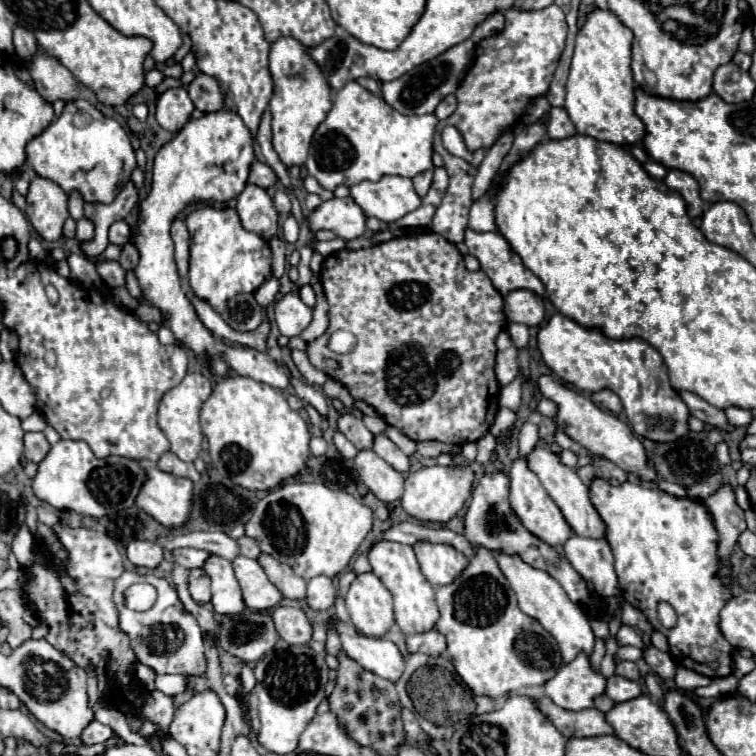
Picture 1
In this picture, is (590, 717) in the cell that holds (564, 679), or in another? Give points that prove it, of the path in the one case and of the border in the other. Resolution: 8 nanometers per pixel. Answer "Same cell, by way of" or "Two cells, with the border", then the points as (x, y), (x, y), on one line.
Two cells, with the border (542, 693), (551, 698), (557, 706), (565, 708), (565, 710), (577, 711), (594, 707)

